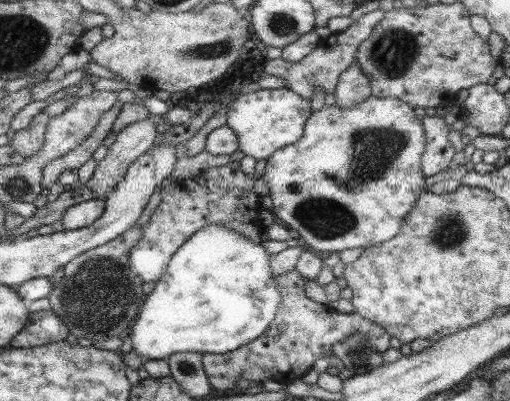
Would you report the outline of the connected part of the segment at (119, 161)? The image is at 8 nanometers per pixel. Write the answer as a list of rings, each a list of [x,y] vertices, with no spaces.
[[[150,115],[141,122],[130,124],[117,134],[109,157],[101,161],[101,165],[97,166],[94,176],[87,183],[97,194],[97,199],[107,201],[107,194],[110,194],[115,184],[125,178],[129,165],[154,146],[159,138],[156,118]]]

